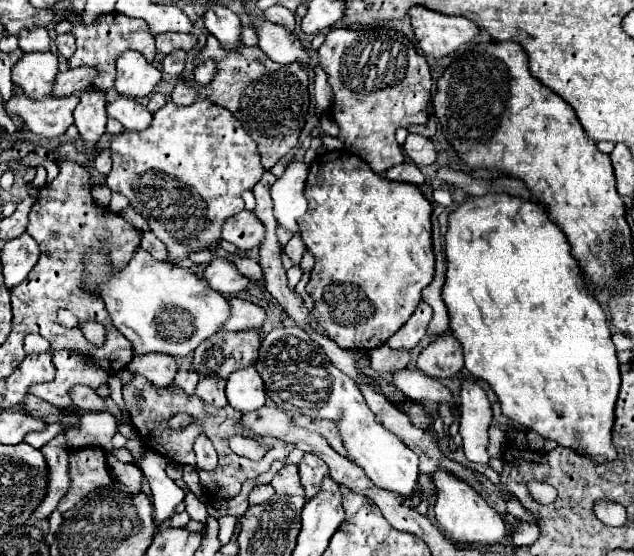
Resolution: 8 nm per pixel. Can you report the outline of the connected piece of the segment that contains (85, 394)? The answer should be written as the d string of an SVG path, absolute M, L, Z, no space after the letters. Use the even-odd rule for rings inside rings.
M74 386L70 394L72 394L72 402L82 410L88 410L88 412L104 412L106 410L106 400L88 386Z

